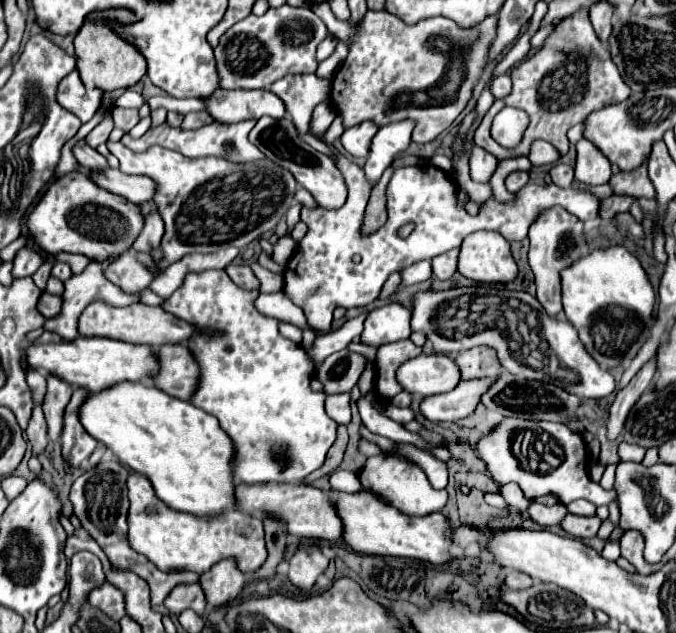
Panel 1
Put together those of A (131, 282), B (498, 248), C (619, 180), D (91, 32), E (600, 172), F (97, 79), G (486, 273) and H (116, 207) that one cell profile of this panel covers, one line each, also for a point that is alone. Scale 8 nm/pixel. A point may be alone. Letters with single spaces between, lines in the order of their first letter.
A
B G
C
D F
E
H

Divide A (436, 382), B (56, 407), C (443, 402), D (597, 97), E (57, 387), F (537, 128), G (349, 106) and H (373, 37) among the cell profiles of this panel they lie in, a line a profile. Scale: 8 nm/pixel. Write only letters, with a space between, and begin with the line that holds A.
A
B E
C
D F
G H

